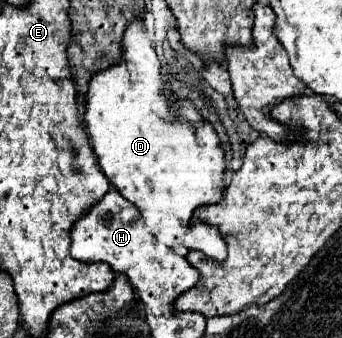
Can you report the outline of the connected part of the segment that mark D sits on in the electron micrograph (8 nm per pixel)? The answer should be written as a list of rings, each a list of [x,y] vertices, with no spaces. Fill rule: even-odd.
[[[134,18],[124,30],[120,62],[116,66],[110,66],[108,70],[96,72],[90,78],[88,92],[84,94],[82,112],[84,112],[82,114],[84,126],[92,140],[92,148],[98,158],[100,170],[106,174],[110,184],[116,190],[120,190],[120,194],[126,200],[138,206],[152,234],[170,248],[184,246],[188,250],[200,250],[218,262],[226,260],[226,244],[218,228],[208,224],[190,226],[192,212],[198,206],[222,200],[222,192],[224,192],[222,172],[226,164],[224,164],[224,152],[220,148],[220,140],[214,128],[196,112],[196,108],[190,102],[178,101],[171,91],[162,89],[160,60],[152,48],[144,18]]]

